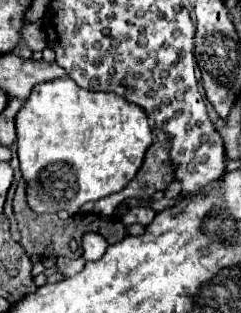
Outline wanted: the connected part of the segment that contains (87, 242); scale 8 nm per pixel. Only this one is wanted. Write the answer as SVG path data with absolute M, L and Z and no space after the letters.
M86 233L86 235L82 237L82 249L84 249L82 257L84 257L86 261L100 259L100 257L106 253L106 247L108 247L106 239L104 239L102 235L98 235L98 233Z

